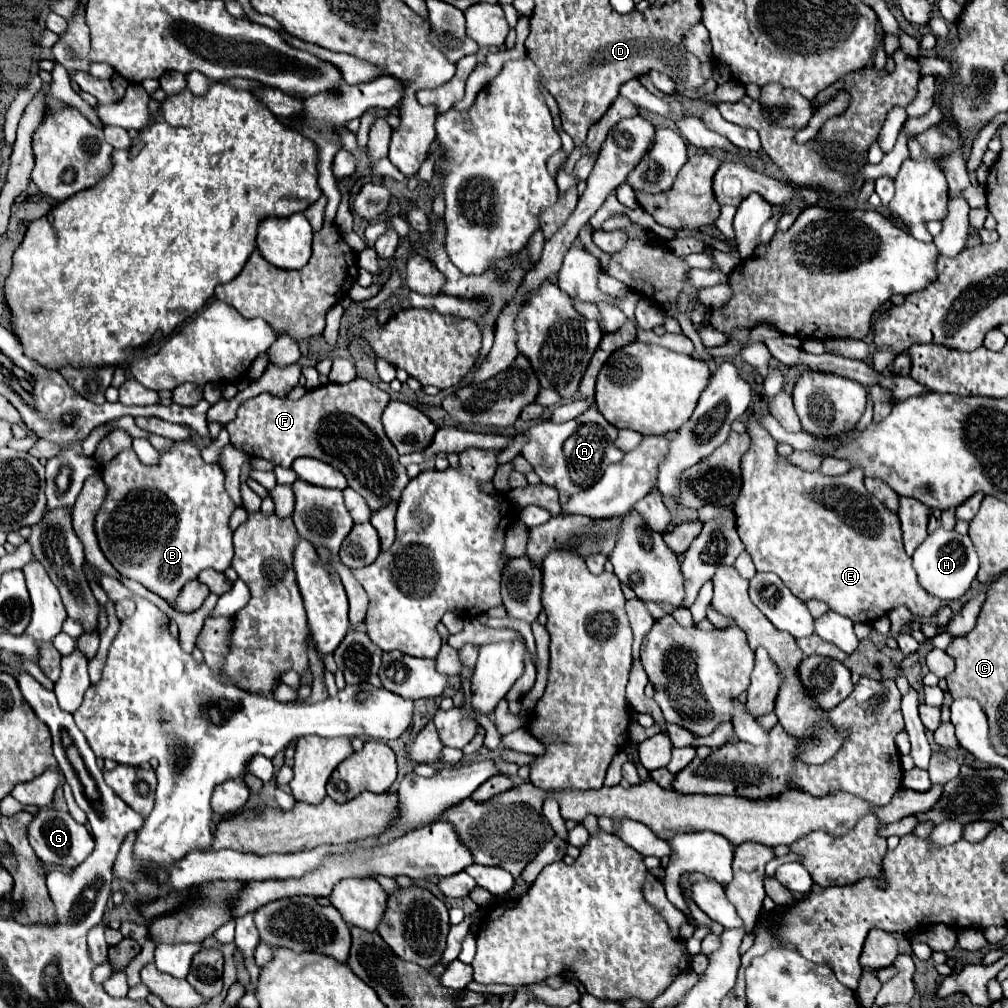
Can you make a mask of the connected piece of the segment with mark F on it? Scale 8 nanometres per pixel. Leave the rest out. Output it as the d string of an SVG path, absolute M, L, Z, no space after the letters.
M364 378L348 384L326 384L306 392L300 400L276 398L268 392L246 400L238 416L226 424L230 444L252 458L272 460L276 466L290 468L300 456L318 458L340 470L348 486L364 496L376 512L388 502L398 502L410 482L406 468L398 462L398 452L382 426L382 412L390 396Z

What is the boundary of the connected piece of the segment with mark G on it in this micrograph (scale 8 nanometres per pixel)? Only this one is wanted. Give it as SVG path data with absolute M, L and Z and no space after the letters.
M40 808L34 820L28 824L28 842L36 850L36 856L46 864L62 864L62 866L80 866L90 852L94 850L94 838L86 826L78 824L70 812L56 808Z

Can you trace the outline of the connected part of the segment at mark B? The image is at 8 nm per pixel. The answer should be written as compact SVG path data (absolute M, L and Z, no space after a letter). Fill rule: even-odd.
M174 442L172 450L160 454L160 464L144 466L134 450L124 450L104 466L102 480L106 482L108 496L96 516L96 534L104 556L122 576L140 582L172 606L182 586L196 578L196 572L206 568L224 572L230 566L234 548L228 520L234 504L224 490L222 468L206 464L194 442Z

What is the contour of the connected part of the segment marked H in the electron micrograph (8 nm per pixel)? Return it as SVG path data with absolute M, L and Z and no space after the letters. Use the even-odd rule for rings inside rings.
M938 528L920 544L920 548L916 548L912 554L912 566L918 574L918 582L924 590L928 590L928 594L938 596L940 600L956 600L970 588L978 572L978 554L968 536Z

